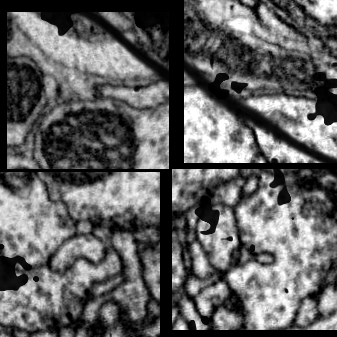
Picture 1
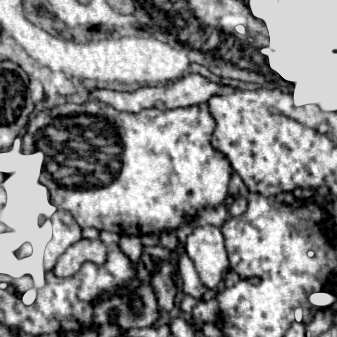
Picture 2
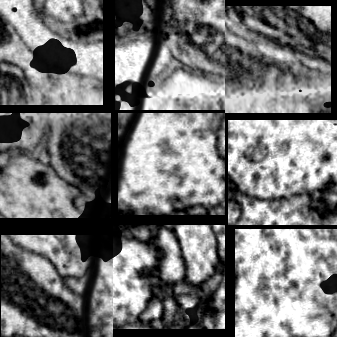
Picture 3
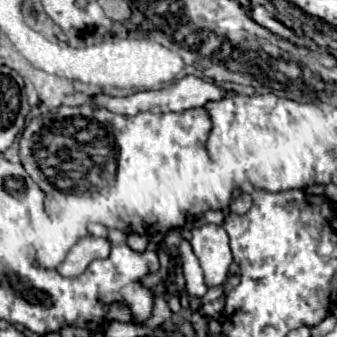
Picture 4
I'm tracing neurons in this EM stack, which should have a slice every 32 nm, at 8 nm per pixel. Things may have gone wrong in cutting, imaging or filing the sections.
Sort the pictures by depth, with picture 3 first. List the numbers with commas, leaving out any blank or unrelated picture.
3, 4, 2, 1

